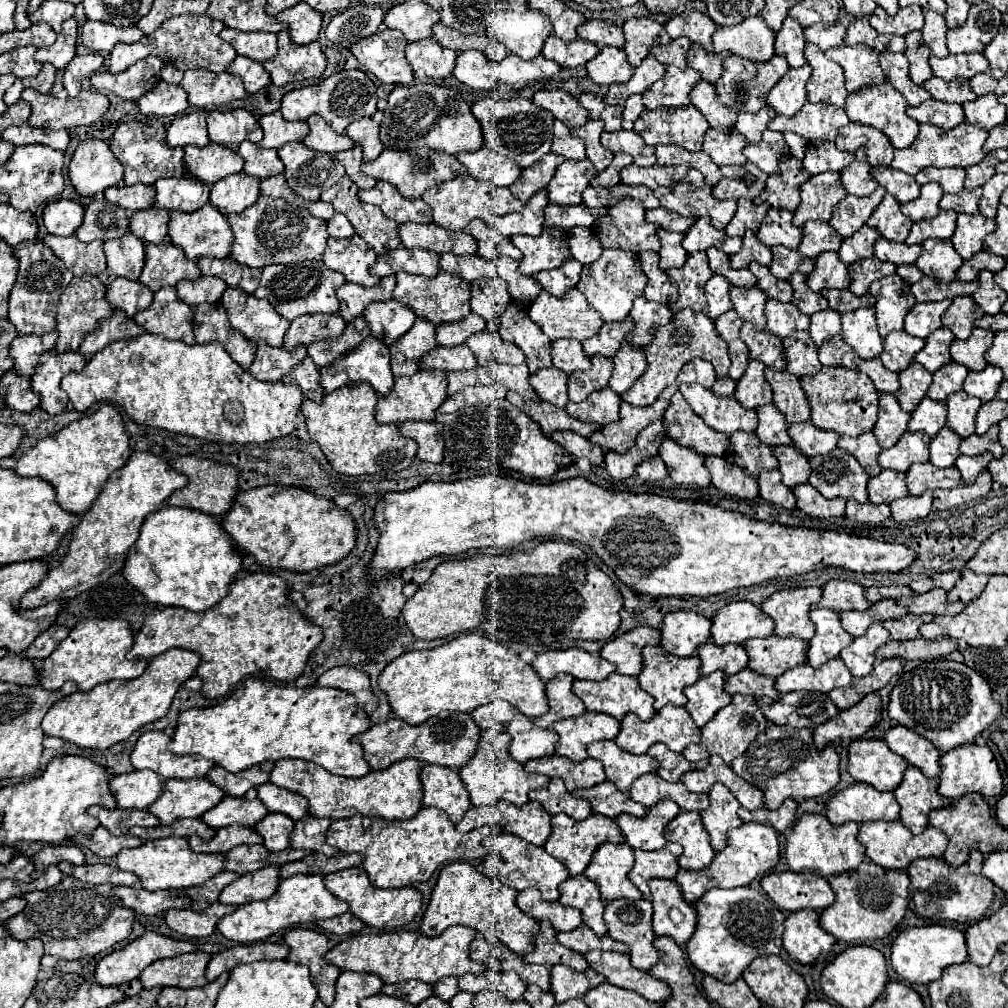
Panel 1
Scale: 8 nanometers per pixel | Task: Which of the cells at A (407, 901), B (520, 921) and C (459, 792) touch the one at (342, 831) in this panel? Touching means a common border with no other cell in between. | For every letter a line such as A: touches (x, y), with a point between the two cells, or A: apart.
A: touches (383, 887)
B: touches (454, 861)
C: touches (443, 810)

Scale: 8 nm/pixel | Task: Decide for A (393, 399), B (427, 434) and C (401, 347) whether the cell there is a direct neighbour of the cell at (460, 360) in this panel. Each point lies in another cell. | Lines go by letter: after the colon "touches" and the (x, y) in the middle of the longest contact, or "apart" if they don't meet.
A: touches (433, 369)
B: apart
C: touches (423, 355)

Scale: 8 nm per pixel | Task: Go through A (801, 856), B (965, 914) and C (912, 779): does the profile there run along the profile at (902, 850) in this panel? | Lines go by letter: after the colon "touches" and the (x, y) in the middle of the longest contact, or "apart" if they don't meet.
A: touches (861, 843)
B: touches (922, 857)
C: touches (910, 830)

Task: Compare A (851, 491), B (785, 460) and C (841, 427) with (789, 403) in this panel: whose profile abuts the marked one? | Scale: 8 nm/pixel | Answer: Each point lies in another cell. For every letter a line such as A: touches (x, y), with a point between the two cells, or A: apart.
A: apart
B: apart
C: touches (806, 398)

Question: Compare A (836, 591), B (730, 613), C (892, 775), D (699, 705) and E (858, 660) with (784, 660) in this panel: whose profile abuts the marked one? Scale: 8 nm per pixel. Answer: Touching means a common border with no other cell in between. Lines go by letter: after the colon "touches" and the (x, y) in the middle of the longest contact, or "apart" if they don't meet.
A: apart
B: touches (758, 637)
C: apart
D: apart
E: apart

